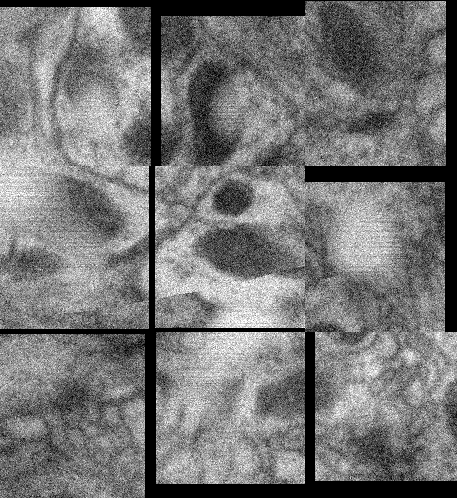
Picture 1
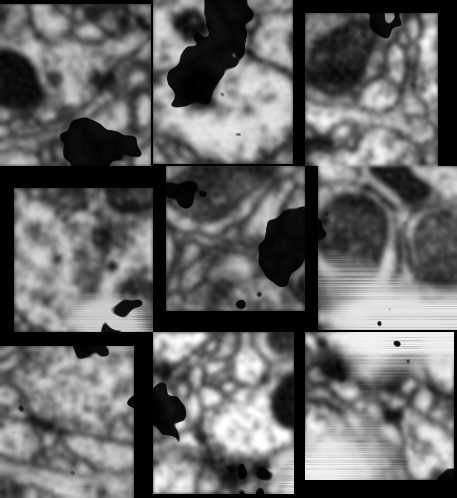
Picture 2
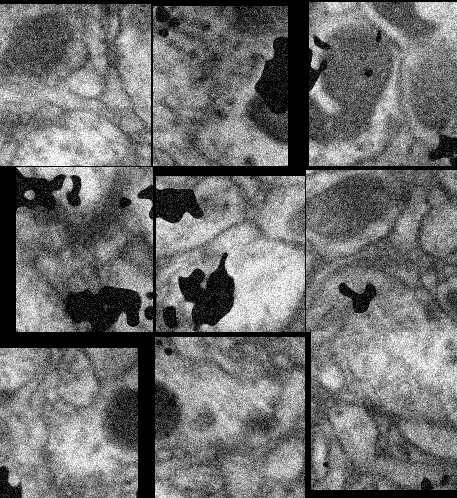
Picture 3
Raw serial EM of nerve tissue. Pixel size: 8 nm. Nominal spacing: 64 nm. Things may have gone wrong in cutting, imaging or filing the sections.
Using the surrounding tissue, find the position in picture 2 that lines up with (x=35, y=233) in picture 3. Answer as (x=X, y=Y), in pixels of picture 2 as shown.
(x=330, y=388)

